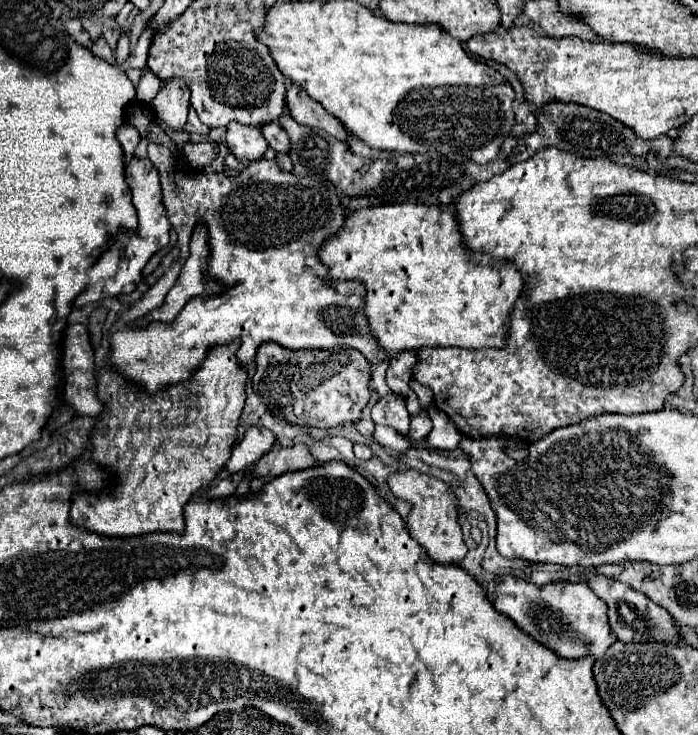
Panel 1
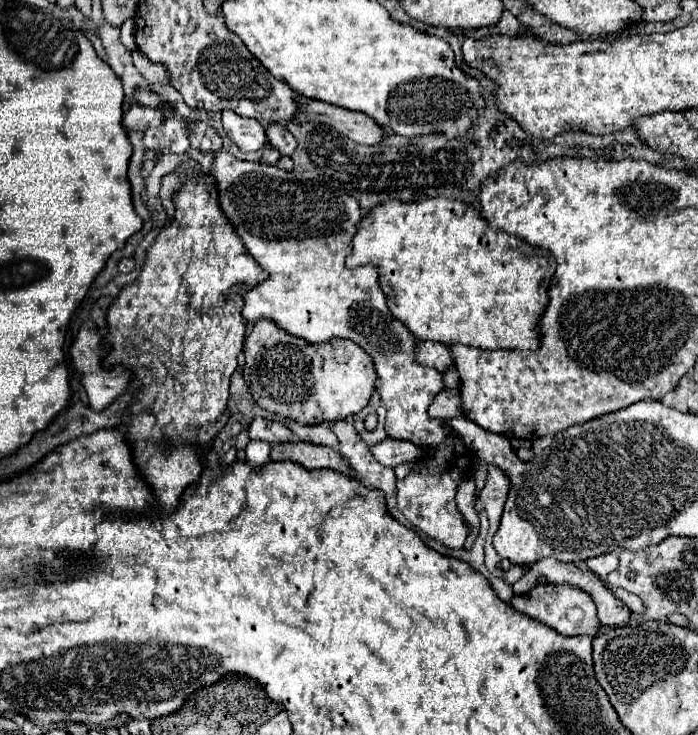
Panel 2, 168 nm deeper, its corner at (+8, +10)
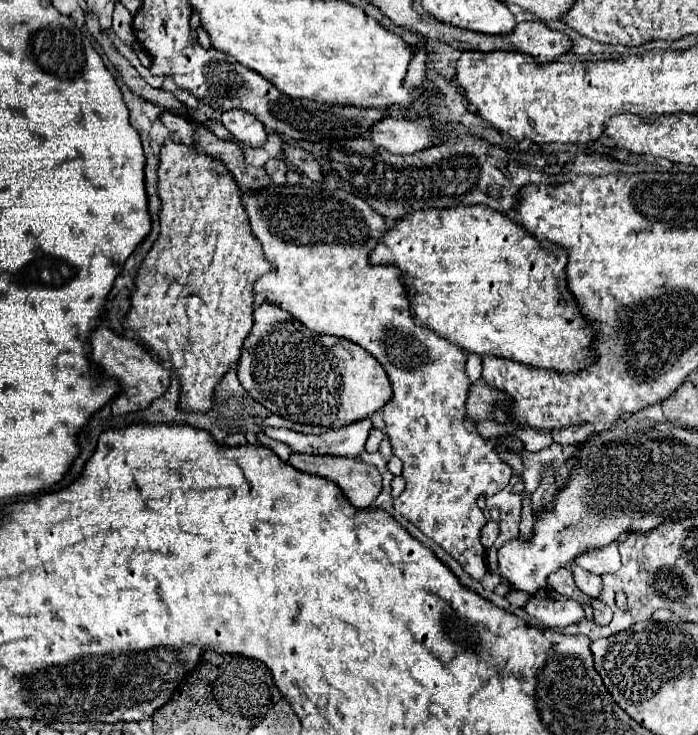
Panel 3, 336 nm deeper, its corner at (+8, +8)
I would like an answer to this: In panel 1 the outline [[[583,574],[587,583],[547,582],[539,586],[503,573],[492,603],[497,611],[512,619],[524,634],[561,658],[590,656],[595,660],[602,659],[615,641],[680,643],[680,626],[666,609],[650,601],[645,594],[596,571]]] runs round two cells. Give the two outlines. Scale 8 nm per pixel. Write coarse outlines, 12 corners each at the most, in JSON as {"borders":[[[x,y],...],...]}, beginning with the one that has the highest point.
{"borders":[[[584,572],[621,643],[680,643],[666,609],[616,578]],[[503,573],[492,603],[561,658],[618,641],[586,583]]]}

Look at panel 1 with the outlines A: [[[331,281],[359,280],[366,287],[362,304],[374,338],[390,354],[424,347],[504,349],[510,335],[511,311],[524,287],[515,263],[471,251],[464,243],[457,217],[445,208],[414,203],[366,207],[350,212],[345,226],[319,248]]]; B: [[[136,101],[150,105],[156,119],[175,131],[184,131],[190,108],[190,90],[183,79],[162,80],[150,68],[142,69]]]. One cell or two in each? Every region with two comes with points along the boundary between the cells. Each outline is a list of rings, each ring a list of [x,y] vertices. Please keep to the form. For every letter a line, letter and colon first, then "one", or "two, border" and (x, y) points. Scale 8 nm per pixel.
A: one
B: two, border (164, 80), (163, 85), (150, 101), (150, 104)

